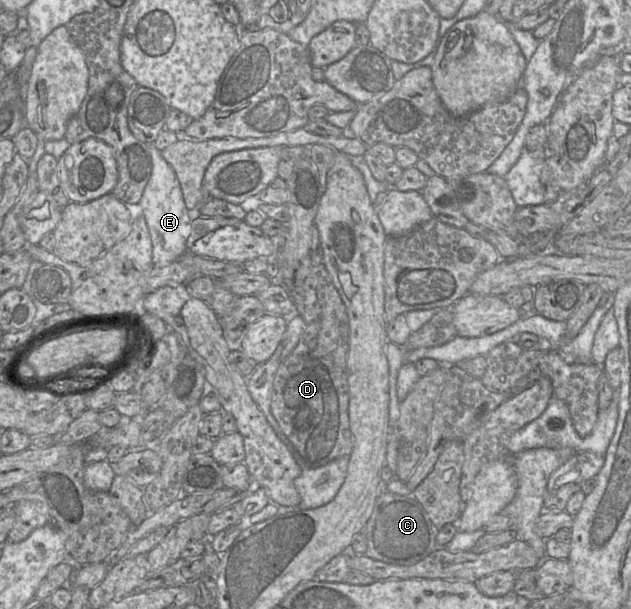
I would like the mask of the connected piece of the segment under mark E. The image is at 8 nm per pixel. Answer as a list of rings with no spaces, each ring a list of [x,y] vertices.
[[[146,144],[151,155],[152,172],[139,205],[151,236],[153,266],[164,267],[177,261],[187,251],[186,241],[191,233],[193,212],[185,205],[182,189],[173,168],[154,144]]]

